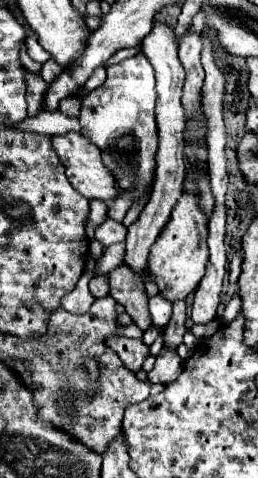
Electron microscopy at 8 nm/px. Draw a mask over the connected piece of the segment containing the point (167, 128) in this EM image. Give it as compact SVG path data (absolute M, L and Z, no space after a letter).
M155 21L151 33L143 39L141 47L145 57L151 61L155 69L157 79L157 95L159 95L159 107L157 107L157 123L159 123L159 151L157 151L157 173L155 173L155 187L151 193L149 203L143 207L139 219L129 225L127 231L127 255L125 261L131 261L133 267L143 267L149 257L151 245L157 241L159 233L163 231L165 223L169 221L171 209L175 207L177 199L183 193L183 179L185 179L185 151L183 151L183 129L185 129L185 109L181 105L181 89L185 81L185 69L179 61L179 45L177 45L175 27L171 27L165 21Z

